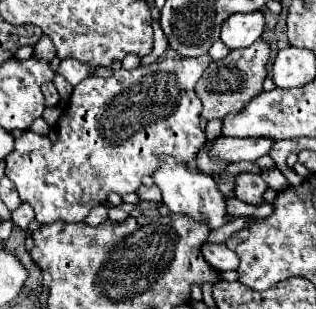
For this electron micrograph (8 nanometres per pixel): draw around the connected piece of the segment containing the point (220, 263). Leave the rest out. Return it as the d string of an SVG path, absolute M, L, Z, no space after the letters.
M205 242L201 246L201 254L217 270L237 270L237 266L239 266L237 254L233 254L233 250L229 250L225 244Z

